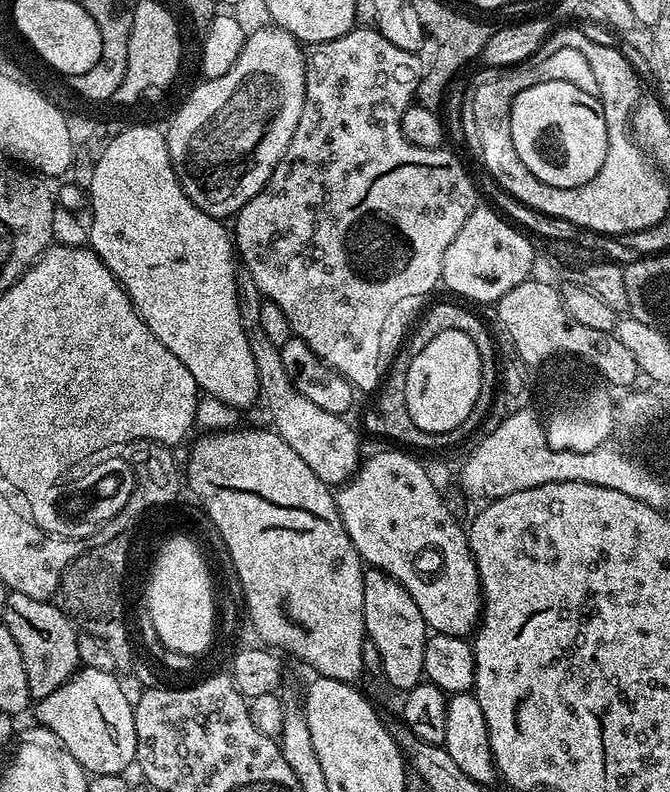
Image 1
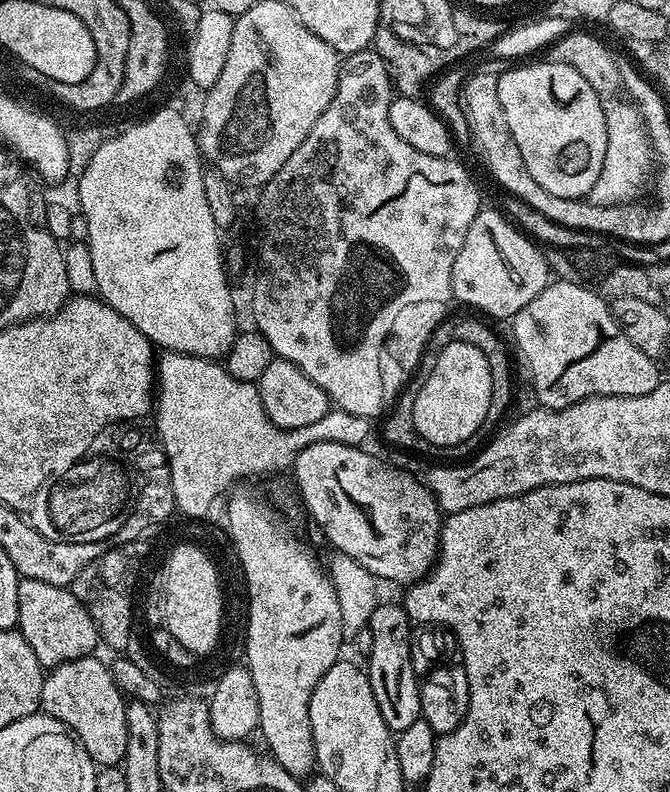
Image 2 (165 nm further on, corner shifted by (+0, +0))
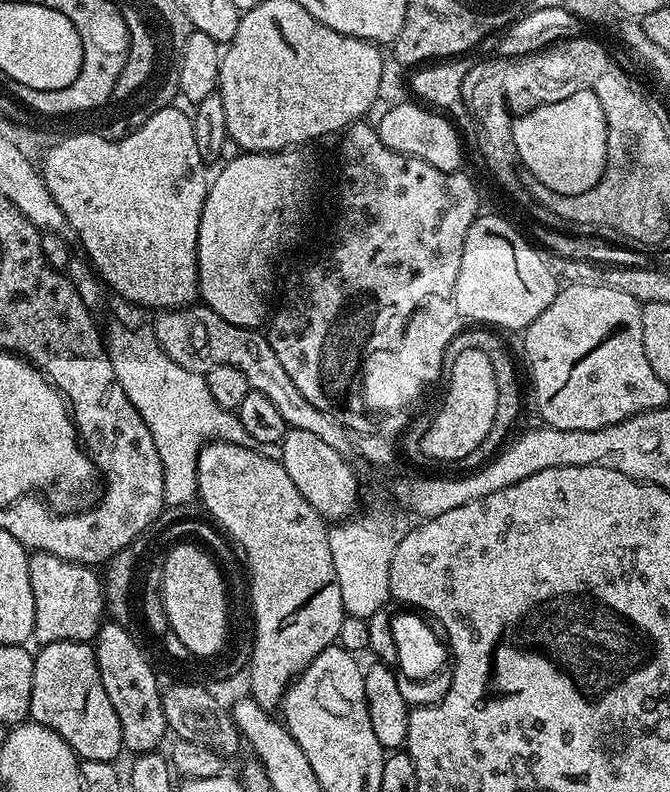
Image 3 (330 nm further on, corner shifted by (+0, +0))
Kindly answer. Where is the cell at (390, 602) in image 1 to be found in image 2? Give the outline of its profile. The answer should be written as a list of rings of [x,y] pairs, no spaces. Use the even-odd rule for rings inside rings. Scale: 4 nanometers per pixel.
[[[377,603],[374,614],[370,614],[368,629],[372,635],[370,654],[366,657],[366,671],[370,690],[374,690],[374,702],[382,710],[382,722],[394,734],[406,730],[420,714],[420,680],[412,665],[412,645],[414,643],[414,624],[409,620],[406,610],[399,603]]]

